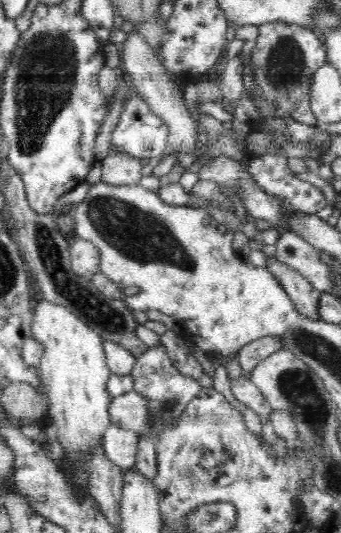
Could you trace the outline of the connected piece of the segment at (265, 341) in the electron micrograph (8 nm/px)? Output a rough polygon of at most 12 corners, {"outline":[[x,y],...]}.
{"outline":[[267,335],[239,350],[242,376],[282,350],[281,338]]}

